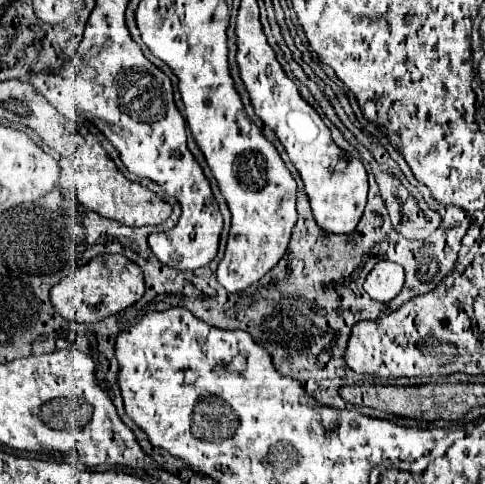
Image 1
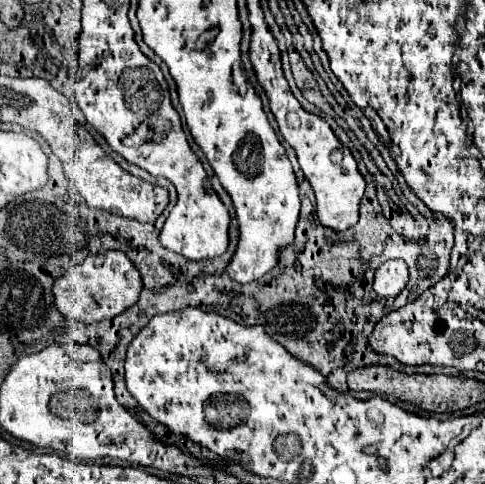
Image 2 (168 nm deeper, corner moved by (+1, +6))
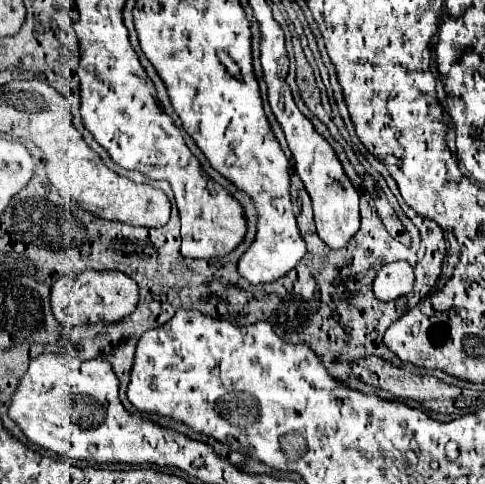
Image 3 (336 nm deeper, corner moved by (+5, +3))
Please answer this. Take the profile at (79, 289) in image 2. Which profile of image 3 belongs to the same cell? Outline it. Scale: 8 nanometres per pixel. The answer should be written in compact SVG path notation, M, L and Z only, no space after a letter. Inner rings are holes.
M86 269L74 277L60 277L52 285L52 313L64 327L92 325L100 321L118 321L130 315L138 303L138 285L120 271L92 271Z

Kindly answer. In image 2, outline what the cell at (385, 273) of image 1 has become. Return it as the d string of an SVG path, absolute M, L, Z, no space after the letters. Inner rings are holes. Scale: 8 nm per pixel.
M388 260L376 270L374 292L382 298L396 298L408 284L408 266L404 260Z

